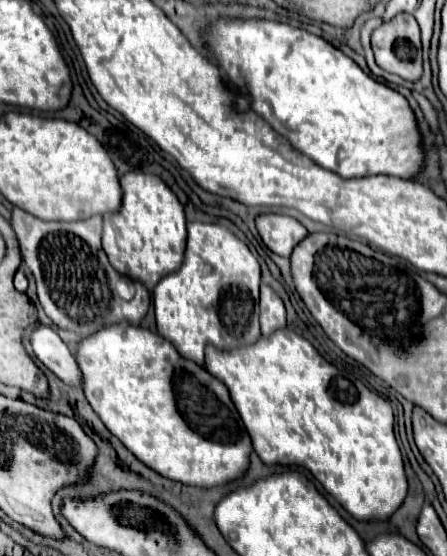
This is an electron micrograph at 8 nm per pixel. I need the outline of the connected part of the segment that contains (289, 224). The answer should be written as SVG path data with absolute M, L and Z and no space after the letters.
M261 215L257 217L257 231L263 239L263 243L281 257L291 257L295 245L303 241L309 233L307 229L289 215Z

